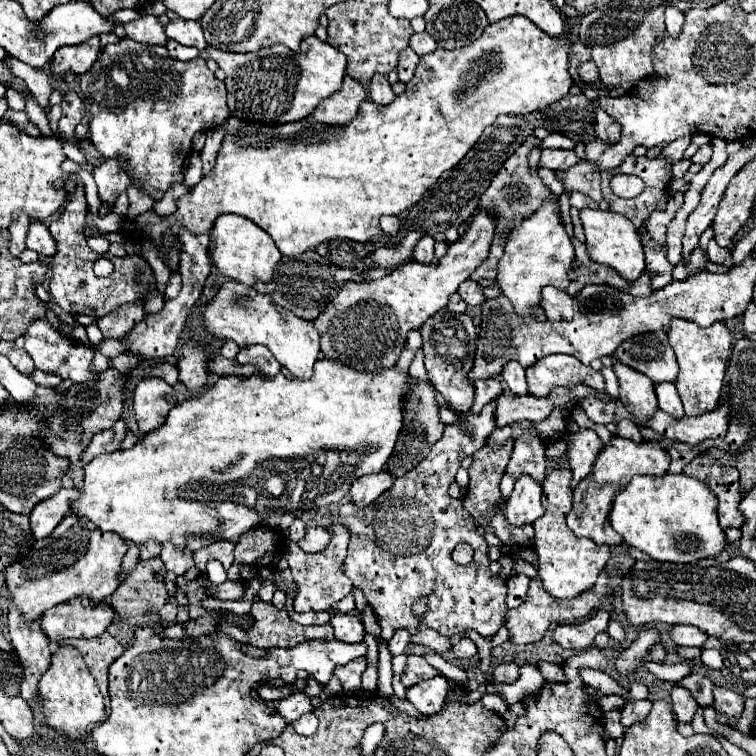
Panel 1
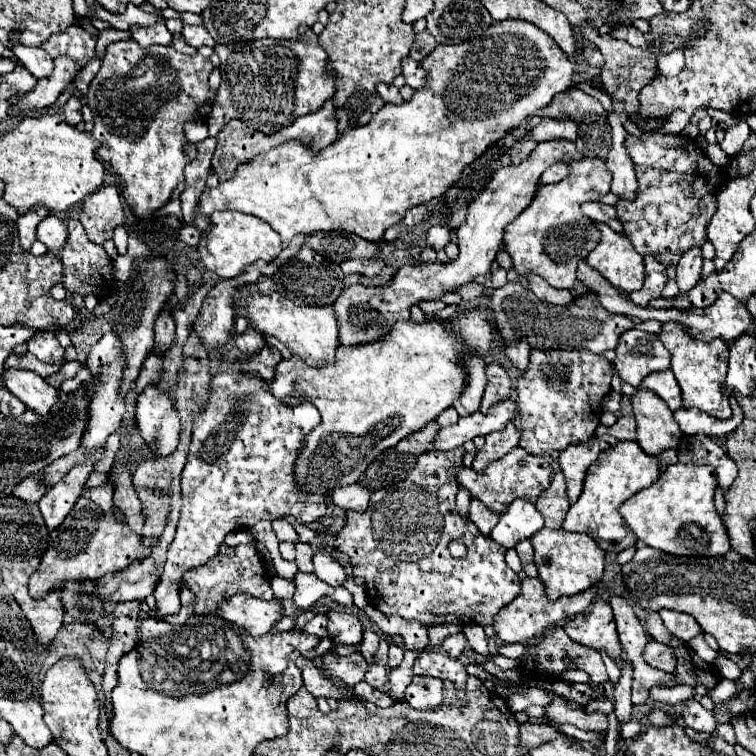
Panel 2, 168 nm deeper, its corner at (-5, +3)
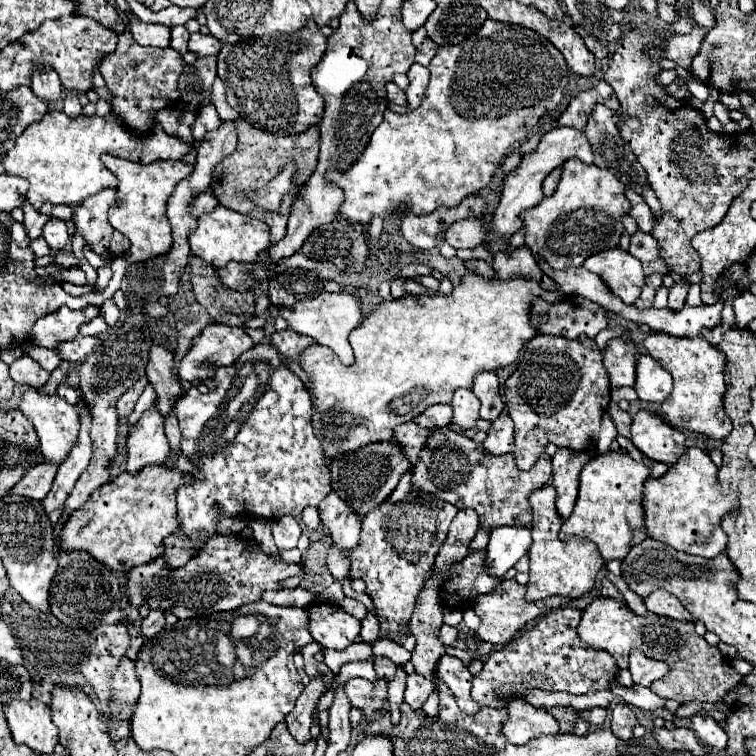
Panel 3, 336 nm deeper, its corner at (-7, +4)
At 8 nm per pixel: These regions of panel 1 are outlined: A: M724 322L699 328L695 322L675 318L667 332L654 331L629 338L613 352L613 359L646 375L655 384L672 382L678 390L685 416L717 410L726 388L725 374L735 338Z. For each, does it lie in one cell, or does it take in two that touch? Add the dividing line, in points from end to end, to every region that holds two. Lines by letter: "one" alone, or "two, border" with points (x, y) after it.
A: two, border (667, 332), (666, 339), (673, 351), (678, 367), (677, 375), (673, 382)

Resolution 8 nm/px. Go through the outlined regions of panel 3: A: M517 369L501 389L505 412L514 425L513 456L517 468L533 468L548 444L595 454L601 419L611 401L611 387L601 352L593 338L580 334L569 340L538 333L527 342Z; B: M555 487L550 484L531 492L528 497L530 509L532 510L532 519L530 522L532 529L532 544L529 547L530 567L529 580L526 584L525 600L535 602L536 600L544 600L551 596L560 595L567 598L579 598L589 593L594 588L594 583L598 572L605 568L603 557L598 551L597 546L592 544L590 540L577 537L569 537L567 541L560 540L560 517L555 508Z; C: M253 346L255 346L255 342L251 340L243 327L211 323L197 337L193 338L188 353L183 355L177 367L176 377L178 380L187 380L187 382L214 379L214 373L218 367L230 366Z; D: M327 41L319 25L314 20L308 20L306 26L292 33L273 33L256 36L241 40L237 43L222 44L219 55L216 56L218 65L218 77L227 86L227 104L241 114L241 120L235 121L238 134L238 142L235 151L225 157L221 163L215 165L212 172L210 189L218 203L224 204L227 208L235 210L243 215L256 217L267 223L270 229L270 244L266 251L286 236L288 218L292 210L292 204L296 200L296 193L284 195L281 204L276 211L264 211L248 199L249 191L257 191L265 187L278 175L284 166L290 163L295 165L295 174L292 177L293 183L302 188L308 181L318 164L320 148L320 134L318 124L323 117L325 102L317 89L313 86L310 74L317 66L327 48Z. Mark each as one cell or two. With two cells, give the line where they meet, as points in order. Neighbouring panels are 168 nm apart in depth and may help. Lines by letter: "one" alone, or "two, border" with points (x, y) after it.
A: one
B: one
C: one
D: two, border (241, 119), (262, 131), (276, 136), (297, 133), (304, 131), (311, 125), (317, 125)

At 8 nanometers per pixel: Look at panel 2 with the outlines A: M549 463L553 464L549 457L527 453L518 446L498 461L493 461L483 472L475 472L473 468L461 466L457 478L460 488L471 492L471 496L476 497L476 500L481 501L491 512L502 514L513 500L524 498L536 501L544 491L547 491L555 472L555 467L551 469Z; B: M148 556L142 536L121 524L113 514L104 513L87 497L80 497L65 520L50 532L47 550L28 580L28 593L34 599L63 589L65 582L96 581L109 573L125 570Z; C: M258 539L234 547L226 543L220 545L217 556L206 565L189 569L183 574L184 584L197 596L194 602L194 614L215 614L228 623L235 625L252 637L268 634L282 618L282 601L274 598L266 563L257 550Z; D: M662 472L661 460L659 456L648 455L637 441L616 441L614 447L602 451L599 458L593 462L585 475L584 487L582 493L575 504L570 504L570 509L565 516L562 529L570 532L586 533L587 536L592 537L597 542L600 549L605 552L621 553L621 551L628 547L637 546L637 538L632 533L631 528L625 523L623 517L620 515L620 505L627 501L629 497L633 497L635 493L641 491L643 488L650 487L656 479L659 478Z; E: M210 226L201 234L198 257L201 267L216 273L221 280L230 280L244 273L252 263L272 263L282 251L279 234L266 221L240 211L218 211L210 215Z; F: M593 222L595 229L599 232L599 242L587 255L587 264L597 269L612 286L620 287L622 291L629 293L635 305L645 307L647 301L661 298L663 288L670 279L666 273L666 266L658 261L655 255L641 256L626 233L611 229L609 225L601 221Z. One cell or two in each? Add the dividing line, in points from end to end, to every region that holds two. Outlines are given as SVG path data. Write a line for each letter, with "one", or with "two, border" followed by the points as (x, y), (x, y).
A: one
B: one
C: two, border (274, 598), (265, 600), (250, 594), (235, 593), (223, 600), (213, 613)
D: one
E: one
F: two, border (644, 256), (642, 286), (630, 294)

